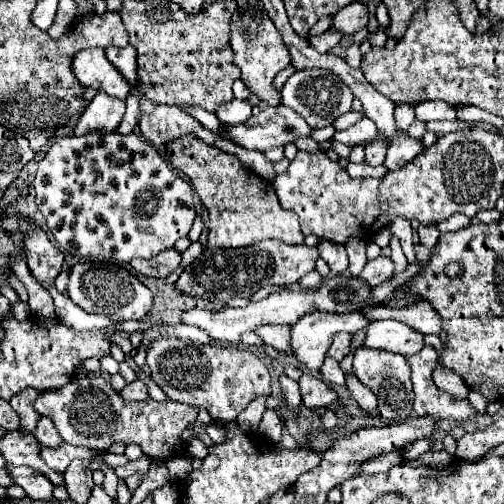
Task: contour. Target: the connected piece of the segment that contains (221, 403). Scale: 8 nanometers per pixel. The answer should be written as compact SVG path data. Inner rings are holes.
M157 337L147 347L147 365L153 381L169 395L171 401L205 407L213 419L231 423L259 395L271 393L269 371L251 351L237 347L195 345L179 337Z

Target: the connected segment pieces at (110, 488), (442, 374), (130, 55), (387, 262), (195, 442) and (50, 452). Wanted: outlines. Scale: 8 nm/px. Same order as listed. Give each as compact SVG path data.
M99 461L99 463L101 463L101 469L103 469L103 473L105 473L105 483L103 483L105 493L107 493L111 499L117 499L117 475L115 475L115 471L113 471L105 461Z
M441 359L437 361L437 367L435 367L435 371L433 371L433 381L435 381L435 385L437 385L441 391L445 391L445 393L449 393L449 395L453 395L453 397L467 397L467 395L469 395L469 389L467 389L467 385L463 383L463 379L461 379L457 373L453 373L451 369L443 367L443 365L441 365Z
M127 45L125 49L111 47L105 51L105 55L129 83L129 87L131 87L129 93L135 93L135 89L137 89L137 51L135 51L135 47L133 45Z
M377 257L377 259L371 259L367 261L367 265L363 267L359 279L367 281L371 287L377 287L379 283L387 281L393 277L393 261L389 257Z
M194 437L187 449L187 451L197 459L203 460L207 454L208 449L204 443L198 438Z
M61 443L59 447L51 449L51 447L41 447L41 459L45 459L45 463L55 469L55 471L65 471L65 467L73 461L73 459L81 459L81 461L95 461L95 451L89 451L87 447L75 447L69 443Z

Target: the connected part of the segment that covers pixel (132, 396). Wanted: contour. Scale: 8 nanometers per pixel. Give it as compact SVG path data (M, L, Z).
M137 377L135 383L123 387L119 395L121 395L125 401L145 401L145 399L149 399L149 395L147 395L147 385L145 385L143 377Z

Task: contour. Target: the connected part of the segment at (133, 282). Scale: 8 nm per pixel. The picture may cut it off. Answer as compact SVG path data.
M83 261L83 263L73 265L69 273L67 293L69 293L69 299L83 311L105 315L113 319L115 323L121 323L127 319L139 321L149 313L153 305L151 291L125 267L109 263L109 261Z

